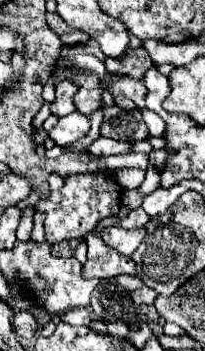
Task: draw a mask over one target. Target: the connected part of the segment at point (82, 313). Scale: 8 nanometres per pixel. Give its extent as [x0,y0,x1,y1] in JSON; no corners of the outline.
[60,308,92,326]

